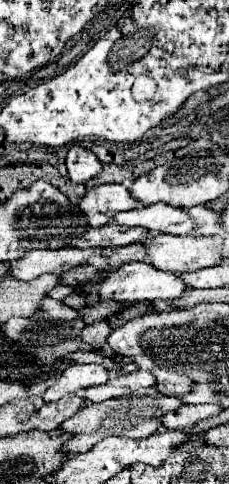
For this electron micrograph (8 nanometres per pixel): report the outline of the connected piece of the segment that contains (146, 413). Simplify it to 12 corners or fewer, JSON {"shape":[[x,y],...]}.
{"shape":[[151,395],[87,403],[61,429],[63,451],[85,453],[111,435],[149,437],[179,397]]}

